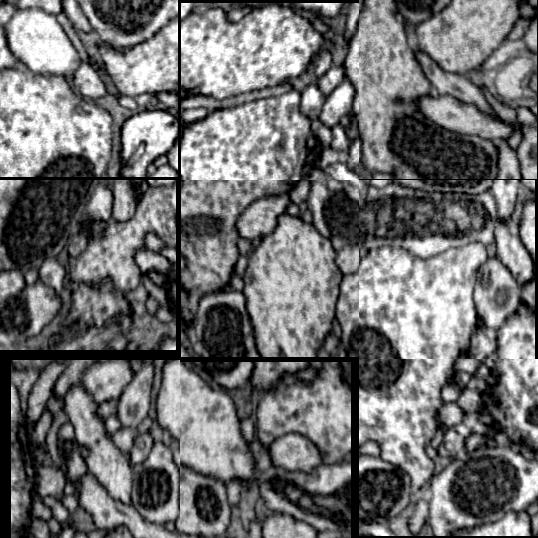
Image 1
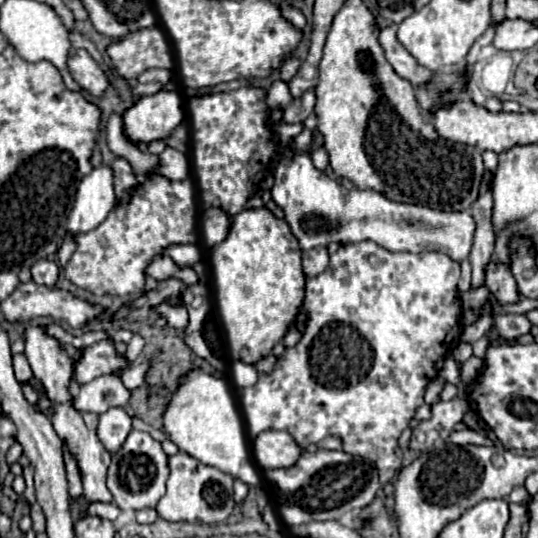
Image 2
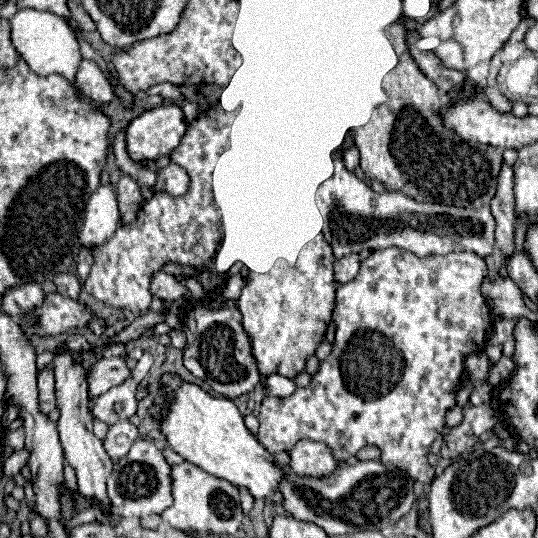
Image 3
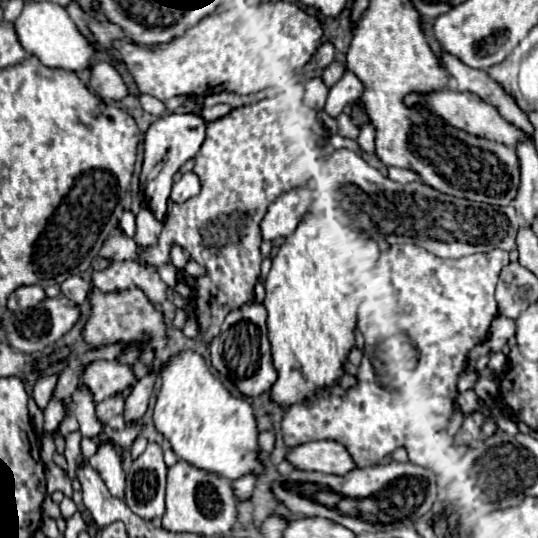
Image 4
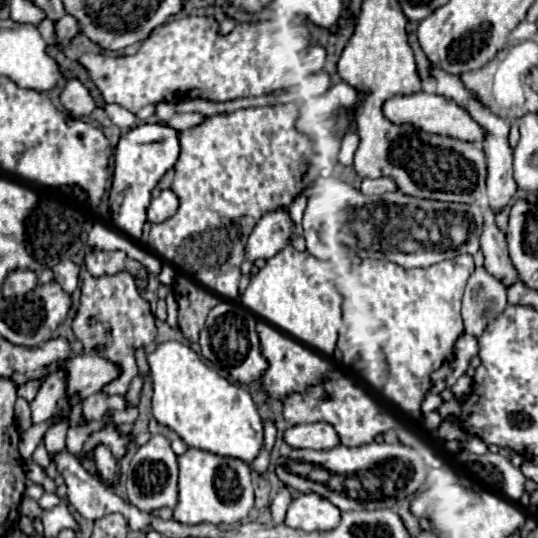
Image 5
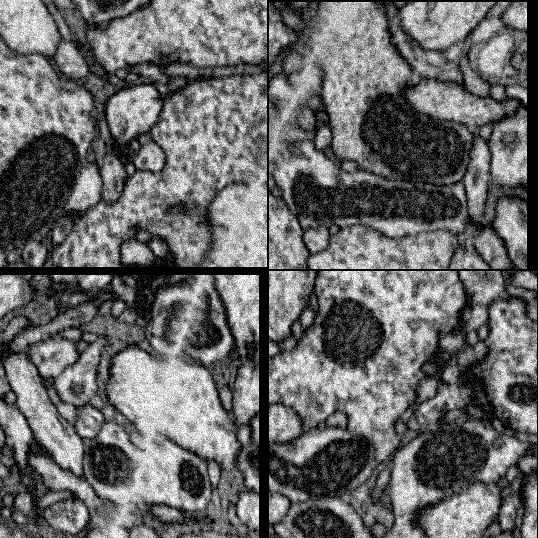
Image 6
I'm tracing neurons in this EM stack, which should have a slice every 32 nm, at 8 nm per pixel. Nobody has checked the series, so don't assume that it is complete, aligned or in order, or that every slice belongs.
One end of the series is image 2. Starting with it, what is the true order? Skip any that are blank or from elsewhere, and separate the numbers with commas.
2, 3, 6, 1, 4, 5

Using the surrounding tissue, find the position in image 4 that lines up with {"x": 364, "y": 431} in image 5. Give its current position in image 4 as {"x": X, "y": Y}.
{"x": 375, "y": 453}

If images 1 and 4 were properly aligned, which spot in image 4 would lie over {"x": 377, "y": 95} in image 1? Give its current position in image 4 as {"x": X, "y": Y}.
{"x": 387, "y": 92}

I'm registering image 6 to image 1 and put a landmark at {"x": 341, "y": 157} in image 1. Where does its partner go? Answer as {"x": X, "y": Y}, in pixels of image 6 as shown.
{"x": 310, "y": 134}

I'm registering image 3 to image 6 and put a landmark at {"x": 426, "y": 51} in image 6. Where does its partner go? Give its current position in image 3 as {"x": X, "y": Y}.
{"x": 451, "y": 69}

